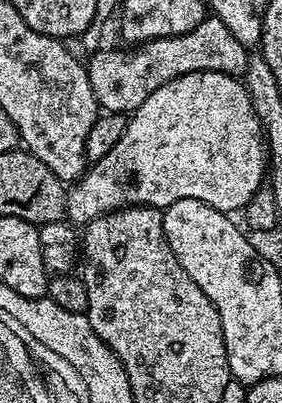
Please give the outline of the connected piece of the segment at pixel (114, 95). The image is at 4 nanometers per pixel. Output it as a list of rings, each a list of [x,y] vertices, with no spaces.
[[[205,16],[202,24],[185,34],[170,36],[169,38],[150,38],[141,41],[135,48],[124,48],[128,50],[100,50],[92,59],[87,59],[86,65],[90,76],[90,88],[94,88],[97,107],[109,114],[127,115],[134,112],[144,103],[150,92],[158,92],[162,84],[170,84],[178,76],[186,76],[186,72],[222,72],[223,74],[234,74],[243,76],[247,72],[250,59],[249,47],[241,44],[240,39],[226,28],[222,19],[215,16]]]

